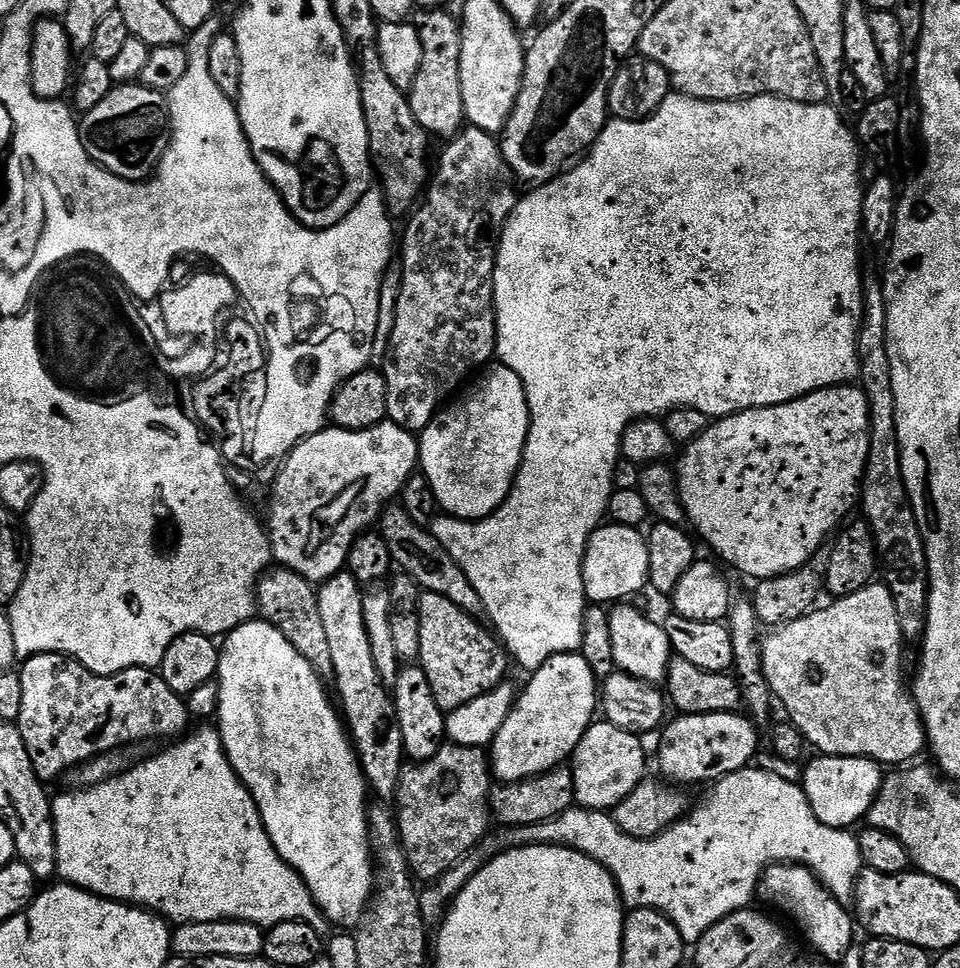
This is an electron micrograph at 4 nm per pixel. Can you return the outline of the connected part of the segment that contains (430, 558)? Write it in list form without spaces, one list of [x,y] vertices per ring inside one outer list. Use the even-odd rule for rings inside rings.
[[[389,506],[380,513],[378,533],[389,548],[393,565],[397,569],[400,567],[399,571],[416,581],[423,591],[442,594],[442,598],[450,598],[454,606],[474,617],[479,617],[484,612],[484,603],[482,598],[478,598],[478,590],[470,586],[470,578],[466,578],[458,562],[450,558],[442,542],[438,542],[438,538],[432,535],[425,525],[414,522],[414,518],[406,514],[403,506]]]

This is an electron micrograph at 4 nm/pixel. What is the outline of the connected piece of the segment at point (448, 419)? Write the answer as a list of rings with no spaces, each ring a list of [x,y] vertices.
[[[502,363],[495,367],[487,369],[488,377],[477,392],[461,395],[418,436],[419,467],[434,490],[437,505],[447,515],[465,522],[485,520],[503,506],[528,441],[528,399],[522,378]]]

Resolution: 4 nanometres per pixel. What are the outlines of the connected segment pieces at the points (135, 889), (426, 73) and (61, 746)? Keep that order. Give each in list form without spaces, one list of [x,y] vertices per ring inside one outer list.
[[[215,727],[204,728],[201,732],[193,731],[187,738],[181,739],[177,748],[168,748],[157,760],[148,760],[145,764],[129,767],[128,771],[112,780],[102,782],[93,788],[71,790],[65,796],[51,801],[52,825],[56,827],[56,870],[59,879],[76,888],[85,888],[96,896],[106,900],[118,900],[121,904],[130,904],[155,912],[173,925],[193,924],[194,922],[214,922],[215,920],[245,920],[251,924],[271,926],[287,920],[301,920],[317,930],[325,927],[324,913],[316,904],[316,899],[304,884],[304,880],[278,854],[270,842],[266,826],[260,817],[258,806],[249,794],[248,788],[240,780],[239,774],[232,768],[224,752],[224,743]]]
[[[424,10],[419,13],[418,27],[422,38],[422,66],[416,75],[414,86],[406,94],[410,110],[414,110],[414,118],[418,126],[422,126],[429,137],[441,136],[447,142],[460,135],[466,124],[464,115],[464,103],[462,102],[462,78],[460,67],[462,66],[462,24],[448,13],[448,10]]]
[[[43,652],[27,657],[18,671],[22,682],[22,710],[18,727],[26,742],[30,762],[42,782],[56,780],[63,772],[71,773],[84,761],[96,756],[127,749],[127,744],[140,744],[143,740],[168,740],[171,736],[180,738],[189,731],[190,717],[185,697],[170,690],[159,671],[151,668],[131,668],[113,676],[99,676],[86,670],[86,666],[71,656]]]

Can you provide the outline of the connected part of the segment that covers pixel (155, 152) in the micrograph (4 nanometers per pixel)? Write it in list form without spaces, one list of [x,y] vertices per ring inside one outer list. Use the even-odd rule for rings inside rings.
[[[143,86],[113,87],[112,92],[106,94],[98,106],[94,106],[94,110],[83,113],[79,126],[80,141],[86,154],[107,172],[123,180],[147,181],[161,167],[168,144],[172,141],[172,119],[167,95]]]

